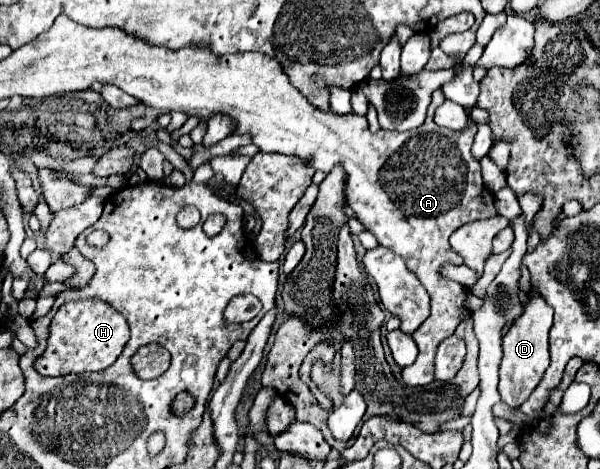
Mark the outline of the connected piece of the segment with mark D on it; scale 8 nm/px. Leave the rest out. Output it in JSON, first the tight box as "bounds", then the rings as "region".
{"bounds":[499,291,553,407],"region":[[[531,291],[523,315],[511,325],[507,335],[503,337],[503,359],[499,365],[499,395],[501,401],[509,407],[519,407],[539,385],[549,367],[549,329],[553,323],[553,311],[545,303],[545,299]]]}

